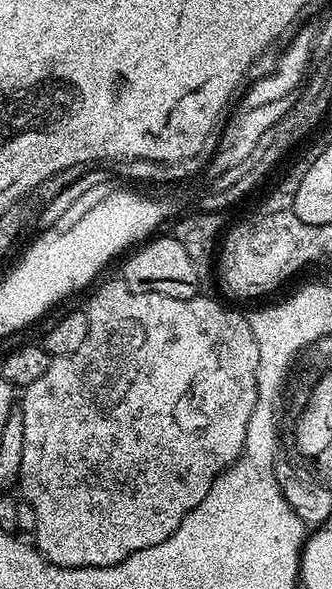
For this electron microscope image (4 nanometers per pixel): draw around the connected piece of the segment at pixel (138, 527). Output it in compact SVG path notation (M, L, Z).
M123 279L99 285L95 286L96 294L86 304L88 334L82 347L65 357L53 357L46 372L27 385L22 393L25 435L18 480L19 496L34 509L37 520L34 544L37 551L50 563L62 567L117 565L131 553L140 553L170 539L170 535L178 531L178 523L182 523L184 516L202 503L218 474L229 469L245 452L246 427L258 408L258 343L243 312L235 313L211 301L213 298L208 295L174 299L170 295L136 293Z

